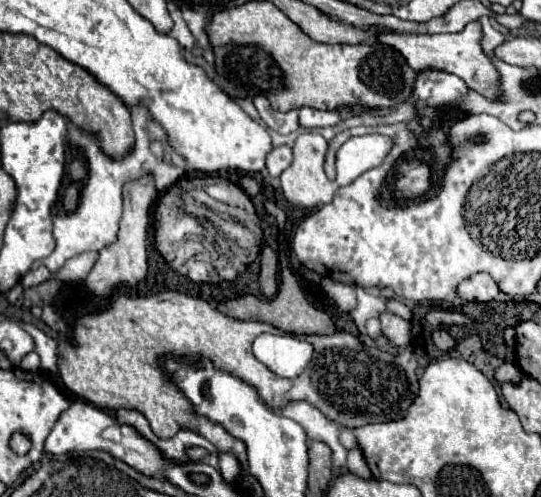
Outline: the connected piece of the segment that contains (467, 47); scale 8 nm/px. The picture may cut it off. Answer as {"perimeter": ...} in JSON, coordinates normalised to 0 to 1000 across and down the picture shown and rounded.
{"perimeter":[[[867,44],[860,52],[860,60],[845,64],[845,68],[789,68],[789,72],[771,72],[771,68],[704,68],[697,72],[701,85],[726,93],[730,101],[738,101],[749,121],[756,125],[756,133],[774,145],[778,137],[808,137],[819,145],[837,145],[841,153],[856,157],[871,181],[893,189],[896,197],[919,205],[926,197],[926,165],[922,165],[922,145],[911,129],[911,121],[896,109],[889,80],[893,80],[893,60],[889,60],[889,44]]]}

